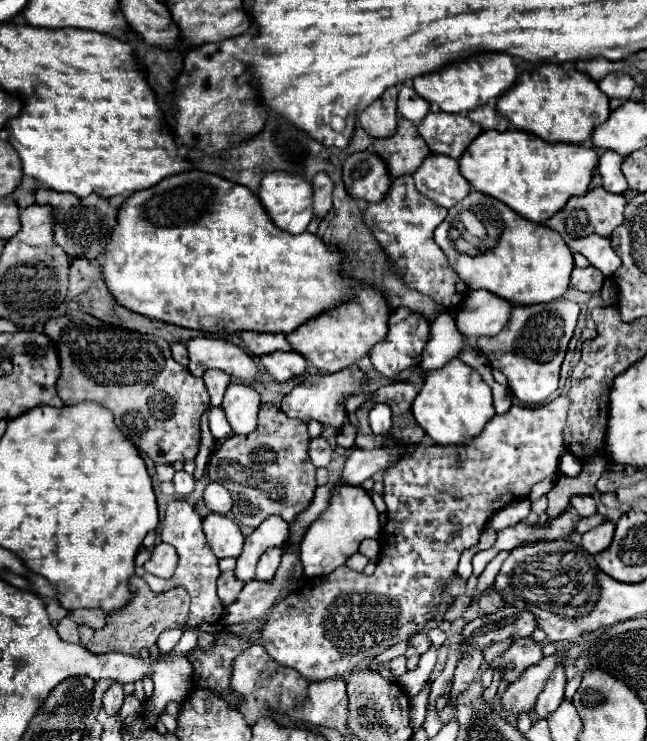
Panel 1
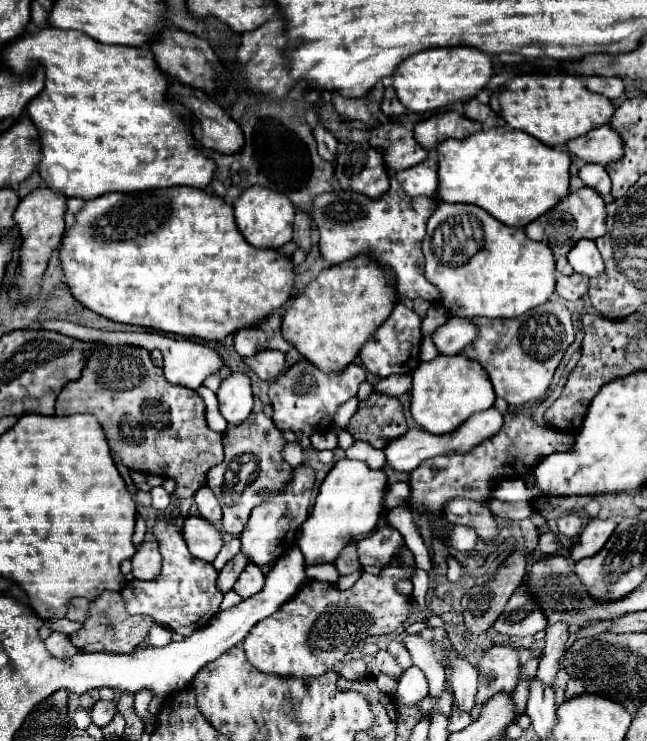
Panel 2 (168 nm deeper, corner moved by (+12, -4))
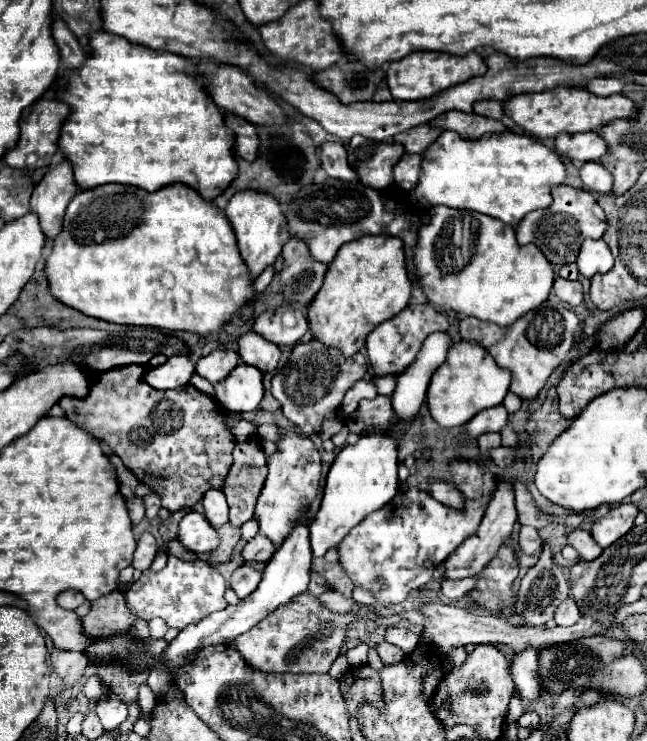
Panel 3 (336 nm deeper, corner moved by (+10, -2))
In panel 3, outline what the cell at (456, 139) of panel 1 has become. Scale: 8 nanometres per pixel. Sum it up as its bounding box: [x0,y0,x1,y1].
[430,110,506,140]

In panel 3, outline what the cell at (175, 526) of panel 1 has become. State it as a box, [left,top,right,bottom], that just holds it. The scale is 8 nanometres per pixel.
[124,554,228,630]

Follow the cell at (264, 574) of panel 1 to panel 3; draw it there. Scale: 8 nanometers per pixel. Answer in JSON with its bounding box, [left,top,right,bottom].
[230,564,262,598]

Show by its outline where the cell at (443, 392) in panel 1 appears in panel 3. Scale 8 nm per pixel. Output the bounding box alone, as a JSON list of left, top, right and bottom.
[426,342,510,428]

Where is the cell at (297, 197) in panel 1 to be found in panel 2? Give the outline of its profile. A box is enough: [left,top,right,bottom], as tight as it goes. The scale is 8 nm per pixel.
[234,186,294,248]

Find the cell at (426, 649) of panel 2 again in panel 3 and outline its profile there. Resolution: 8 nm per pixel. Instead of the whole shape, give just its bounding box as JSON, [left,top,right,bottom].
[386,626,420,654]

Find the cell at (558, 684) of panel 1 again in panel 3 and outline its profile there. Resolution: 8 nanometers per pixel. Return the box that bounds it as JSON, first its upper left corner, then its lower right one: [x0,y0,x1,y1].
[554,598,580,626]

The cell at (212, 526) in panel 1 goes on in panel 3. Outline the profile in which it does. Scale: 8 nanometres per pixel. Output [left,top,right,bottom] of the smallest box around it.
[178,512,220,554]

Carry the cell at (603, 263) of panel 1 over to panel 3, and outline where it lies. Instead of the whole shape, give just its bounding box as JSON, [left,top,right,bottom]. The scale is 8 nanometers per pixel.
[576,238,614,278]

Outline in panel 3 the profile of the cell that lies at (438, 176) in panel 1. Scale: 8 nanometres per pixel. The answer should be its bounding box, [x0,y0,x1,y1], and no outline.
[394,154,422,192]

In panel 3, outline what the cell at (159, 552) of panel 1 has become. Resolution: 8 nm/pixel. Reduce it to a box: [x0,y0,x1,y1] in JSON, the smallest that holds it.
[132,534,158,572]

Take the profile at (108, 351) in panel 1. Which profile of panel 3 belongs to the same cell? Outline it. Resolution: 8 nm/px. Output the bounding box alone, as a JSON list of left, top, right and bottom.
[58,364,236,512]

